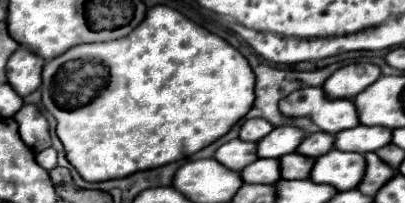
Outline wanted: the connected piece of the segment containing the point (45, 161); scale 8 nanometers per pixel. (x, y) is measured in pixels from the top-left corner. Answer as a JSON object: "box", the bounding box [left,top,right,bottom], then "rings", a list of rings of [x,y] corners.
{"box":[36,148,56,170],"rings":[[[46,148],[44,152],[38,152],[38,154],[36,154],[36,162],[38,162],[44,170],[56,168],[56,150],[54,150],[54,148]]]}

